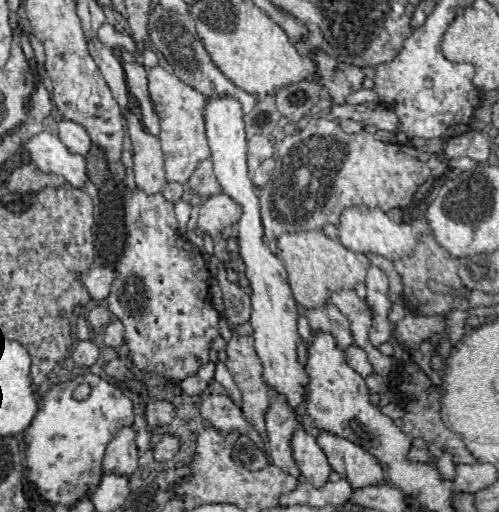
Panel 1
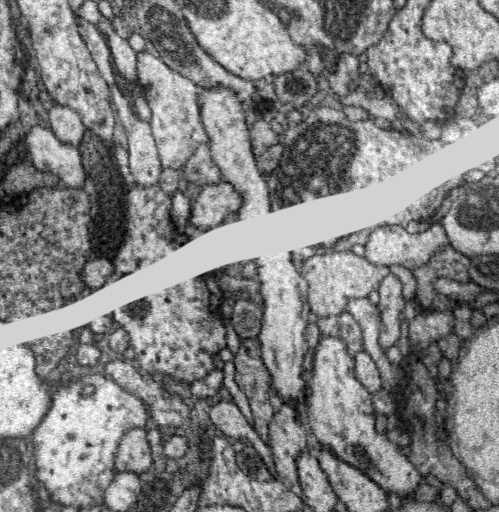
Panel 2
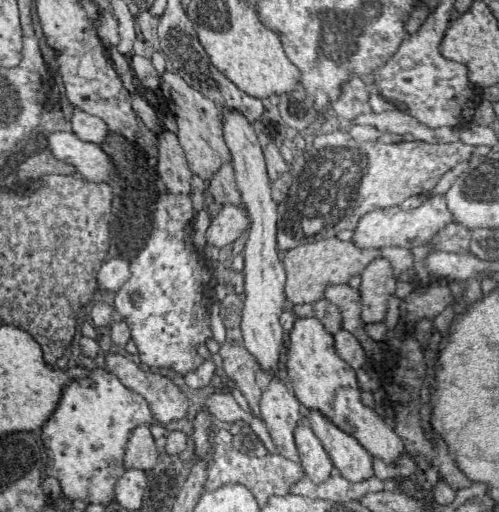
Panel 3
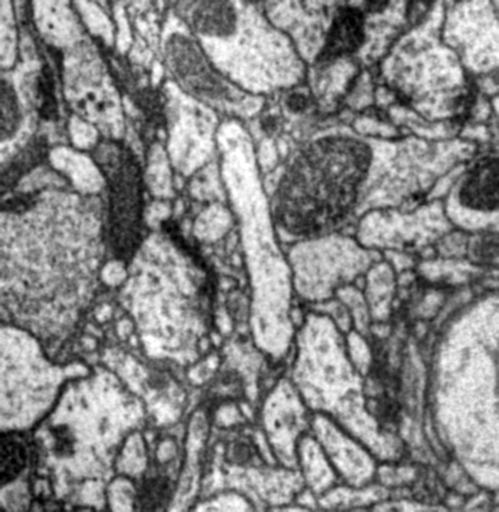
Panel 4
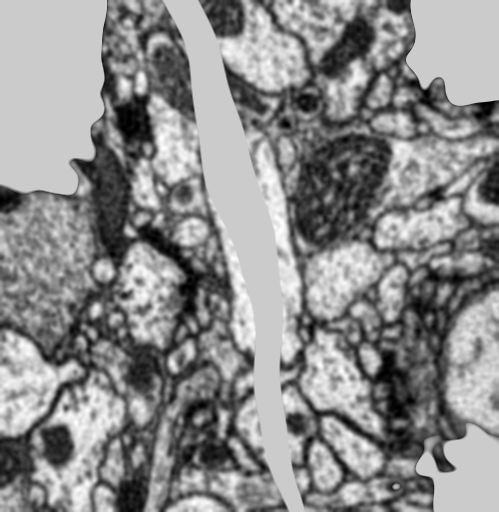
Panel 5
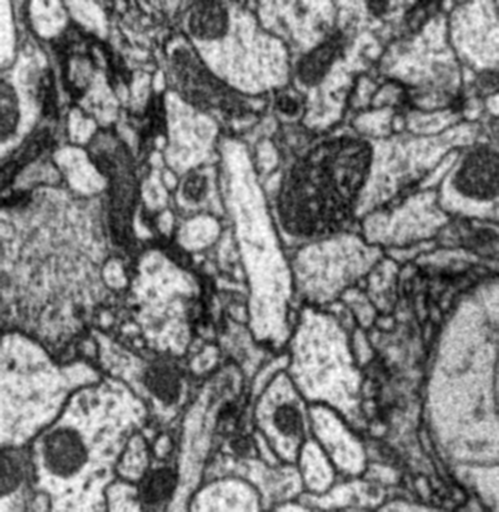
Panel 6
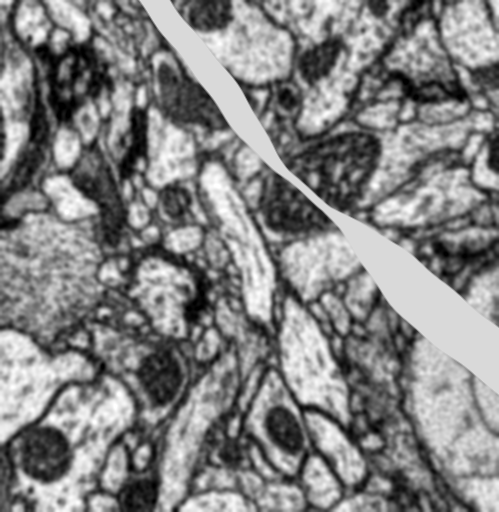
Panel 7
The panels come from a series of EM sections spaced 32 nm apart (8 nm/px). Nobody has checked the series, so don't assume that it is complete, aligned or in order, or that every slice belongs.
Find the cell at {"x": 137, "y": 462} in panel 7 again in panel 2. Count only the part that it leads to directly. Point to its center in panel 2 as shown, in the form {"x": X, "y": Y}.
{"x": 176, "y": 448}

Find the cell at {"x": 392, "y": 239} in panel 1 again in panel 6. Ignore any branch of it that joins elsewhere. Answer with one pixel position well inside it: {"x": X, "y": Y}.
{"x": 419, "y": 217}

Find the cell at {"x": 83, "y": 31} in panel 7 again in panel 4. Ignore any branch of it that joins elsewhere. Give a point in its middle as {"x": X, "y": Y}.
{"x": 98, "y": 23}

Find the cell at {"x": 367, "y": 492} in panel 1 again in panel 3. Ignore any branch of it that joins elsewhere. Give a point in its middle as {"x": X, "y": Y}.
{"x": 395, "y": 508}

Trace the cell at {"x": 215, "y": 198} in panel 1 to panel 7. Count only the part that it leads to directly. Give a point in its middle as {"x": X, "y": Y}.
{"x": 182, "y": 240}

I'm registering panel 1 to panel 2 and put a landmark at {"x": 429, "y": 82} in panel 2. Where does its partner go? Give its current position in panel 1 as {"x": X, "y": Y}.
{"x": 444, "y": 100}

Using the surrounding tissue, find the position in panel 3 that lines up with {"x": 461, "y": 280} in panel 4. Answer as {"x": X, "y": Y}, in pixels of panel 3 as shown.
{"x": 467, "y": 273}

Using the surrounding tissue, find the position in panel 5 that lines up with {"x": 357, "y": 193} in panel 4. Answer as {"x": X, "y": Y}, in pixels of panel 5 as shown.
{"x": 372, "y": 193}

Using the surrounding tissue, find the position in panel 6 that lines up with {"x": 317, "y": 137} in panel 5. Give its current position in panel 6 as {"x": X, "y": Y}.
{"x": 302, "y": 142}

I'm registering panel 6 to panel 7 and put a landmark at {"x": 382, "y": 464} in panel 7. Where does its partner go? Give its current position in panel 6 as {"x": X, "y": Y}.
{"x": 380, "y": 451}

